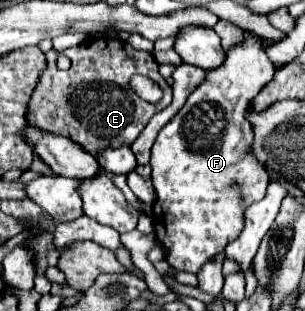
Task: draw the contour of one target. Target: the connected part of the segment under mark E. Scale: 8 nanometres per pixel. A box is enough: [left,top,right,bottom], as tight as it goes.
[28,37,172,155]

